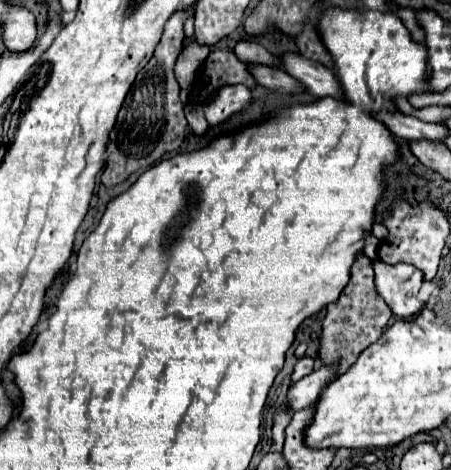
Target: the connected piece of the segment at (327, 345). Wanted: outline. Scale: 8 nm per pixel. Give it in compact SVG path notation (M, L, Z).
M361 253L357 255L357 259L351 267L351 279L349 279L347 287L343 289L341 297L335 303L329 303L325 309L327 309L327 315L323 319L323 331L319 337L317 355L319 355L323 365L333 365L333 361L335 361L337 375L333 375L329 379L329 383L331 383L357 361L359 353L367 345L375 343L381 337L383 327L387 325L387 321L393 313L391 313L389 305L383 301L383 297L377 293L377 287L373 281L371 261Z

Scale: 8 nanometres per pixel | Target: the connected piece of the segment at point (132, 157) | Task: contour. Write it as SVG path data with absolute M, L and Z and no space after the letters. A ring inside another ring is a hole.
M181 9L173 13L173 17L167 21L161 41L155 47L153 57L149 63L139 71L135 77L135 83L131 85L123 107L117 115L117 123L109 135L107 145L107 163L101 173L101 183L105 187L113 187L129 179L139 169L147 169L155 165L165 153L179 149L179 145L185 139L187 131L187 119L183 115L183 103L179 99L181 87L175 79L175 61L183 47L183 21L193 15L193 9Z

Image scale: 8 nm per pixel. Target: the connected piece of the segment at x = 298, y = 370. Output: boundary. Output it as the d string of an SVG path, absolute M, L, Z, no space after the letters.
M303 357L303 359L299 359L299 361L295 363L295 369L293 369L293 373L291 373L291 383L299 381L301 377L309 375L311 371L313 371L313 359L311 359L311 357Z

